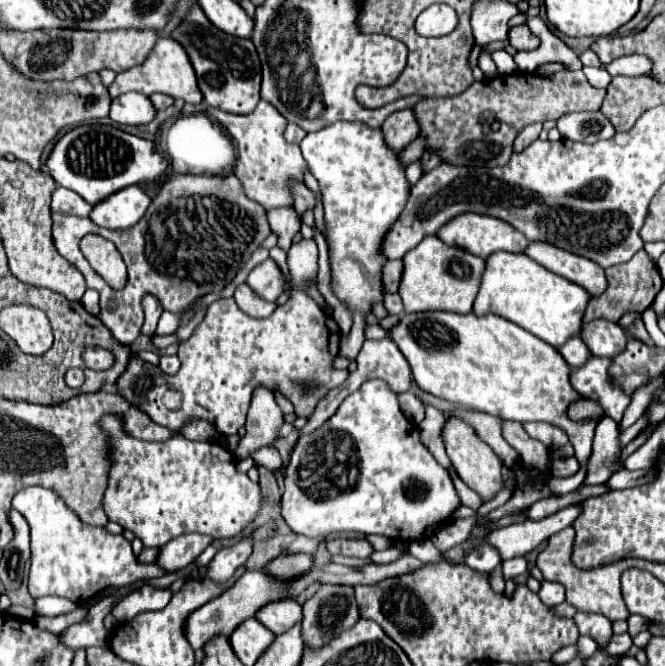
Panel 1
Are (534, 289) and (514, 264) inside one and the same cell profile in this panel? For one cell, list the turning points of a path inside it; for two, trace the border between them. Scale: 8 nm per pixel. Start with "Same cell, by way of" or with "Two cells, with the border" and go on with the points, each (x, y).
Same cell, by way of (508, 274)

